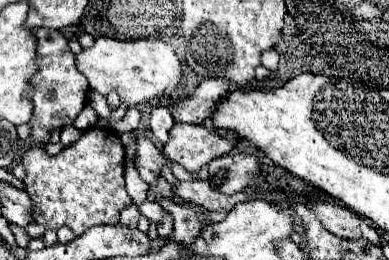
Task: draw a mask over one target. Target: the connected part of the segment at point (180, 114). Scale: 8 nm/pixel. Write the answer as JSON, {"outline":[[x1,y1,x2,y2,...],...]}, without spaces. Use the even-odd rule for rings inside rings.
{"outline":[[206,79,206,81,202,81,190,97,172,105,174,119,178,123,204,123,212,115,214,107,228,93,228,89,230,89,228,79]]}

